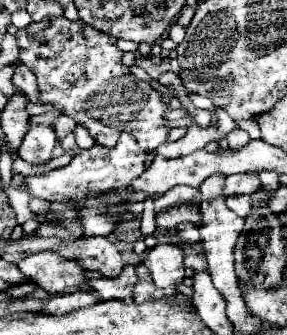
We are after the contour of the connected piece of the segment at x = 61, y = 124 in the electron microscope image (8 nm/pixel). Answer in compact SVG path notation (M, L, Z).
M59 116L55 122L53 122L53 126L51 126L53 130L55 130L55 134L57 134L57 140L63 140L69 132L73 132L75 130L75 122L73 122L73 118L69 118L69 116Z

